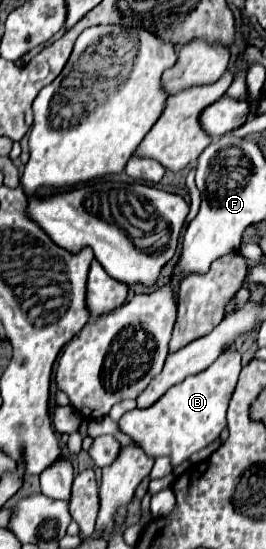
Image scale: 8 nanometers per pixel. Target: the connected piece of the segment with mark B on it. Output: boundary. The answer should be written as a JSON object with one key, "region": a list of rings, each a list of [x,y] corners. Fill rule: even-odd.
{"region":[[[229,349],[199,375],[191,375],[183,383],[171,387],[153,407],[147,407],[145,411],[133,409],[125,413],[117,425],[133,441],[141,443],[141,447],[145,447],[149,455],[153,455],[155,459],[169,455],[173,467],[179,467],[187,463],[193,453],[215,441],[227,425],[225,413],[237,385],[239,369],[241,355],[235,349]]]}

